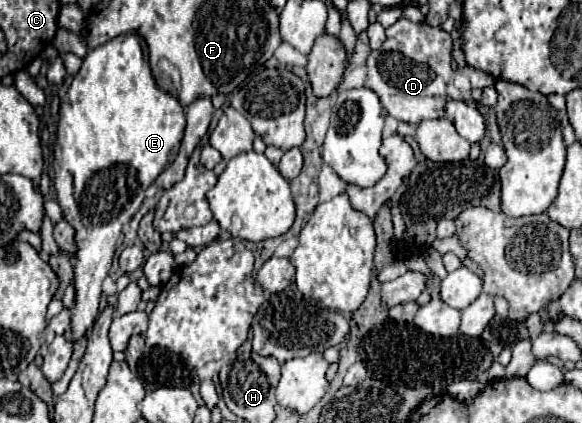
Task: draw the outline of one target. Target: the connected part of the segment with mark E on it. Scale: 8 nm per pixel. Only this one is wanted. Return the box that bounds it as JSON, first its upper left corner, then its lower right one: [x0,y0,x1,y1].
[55,34,185,342]

